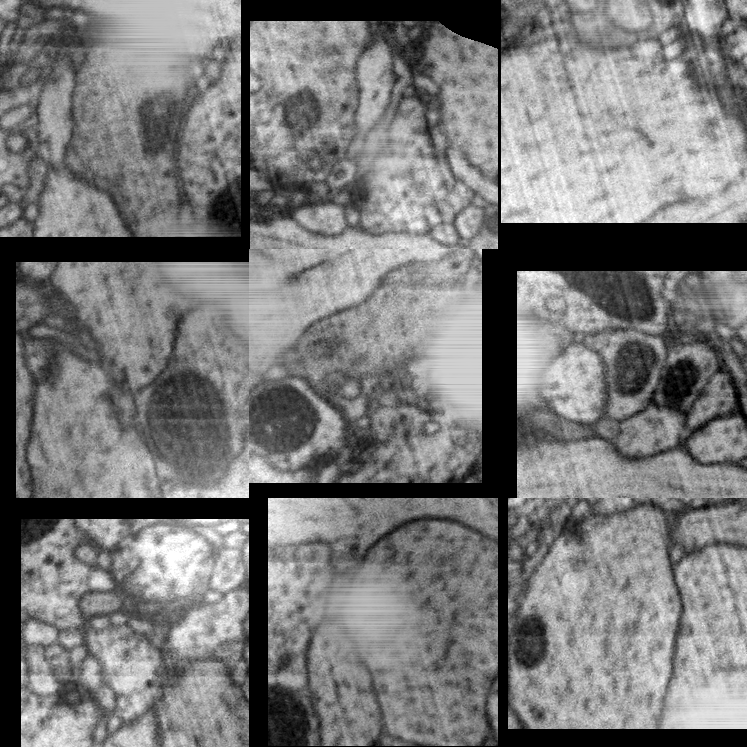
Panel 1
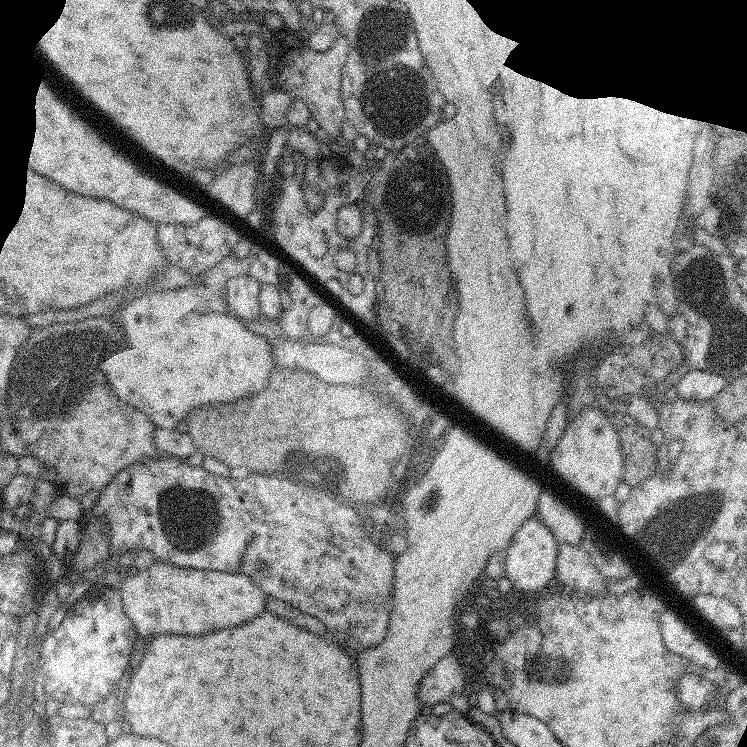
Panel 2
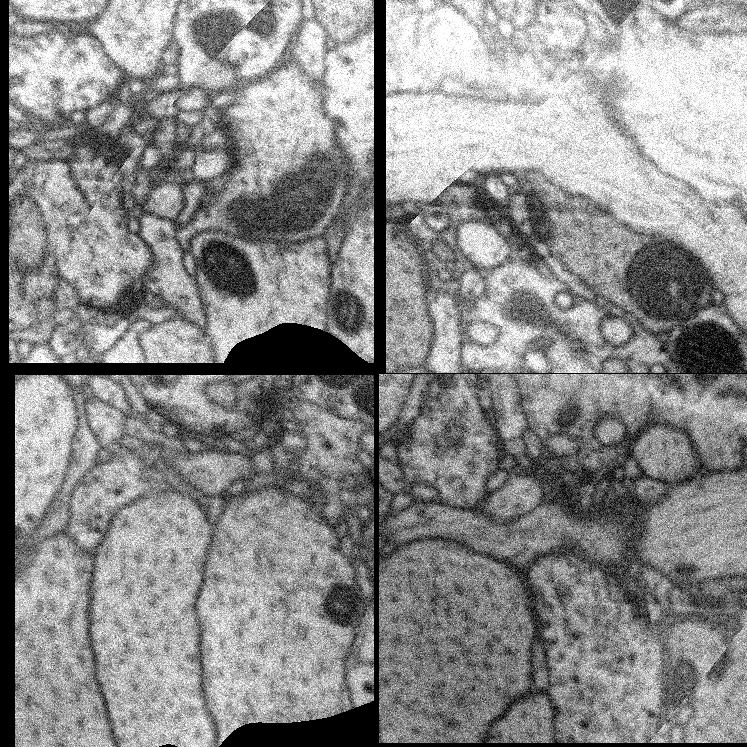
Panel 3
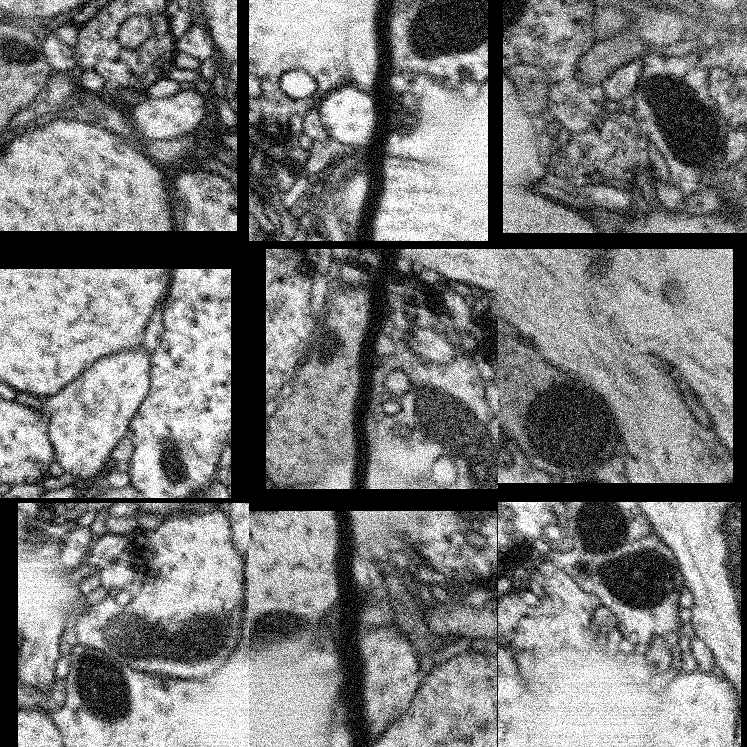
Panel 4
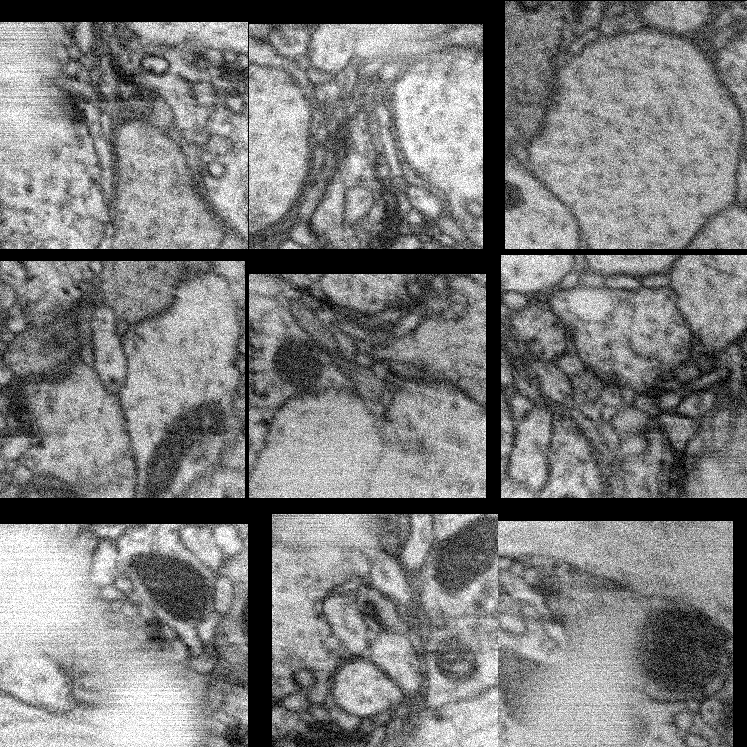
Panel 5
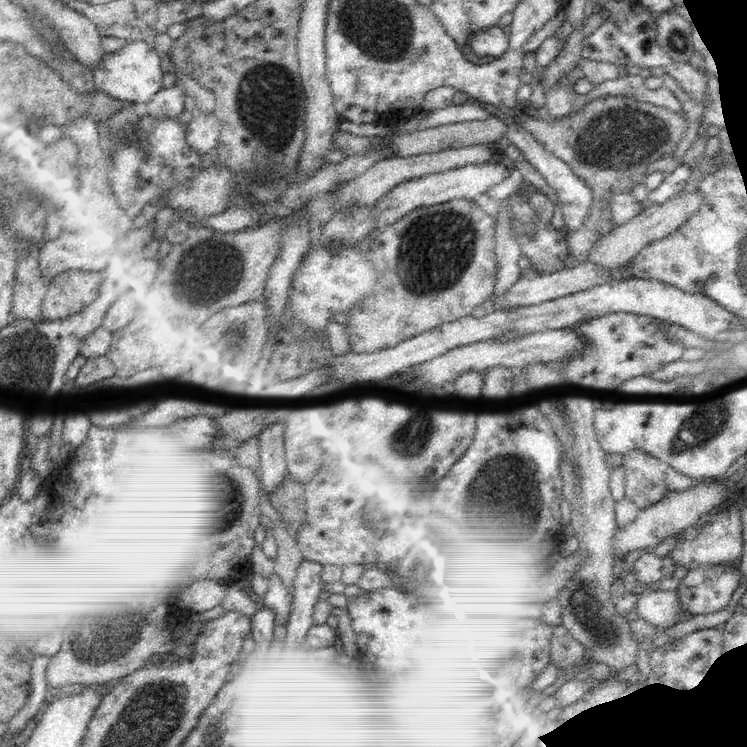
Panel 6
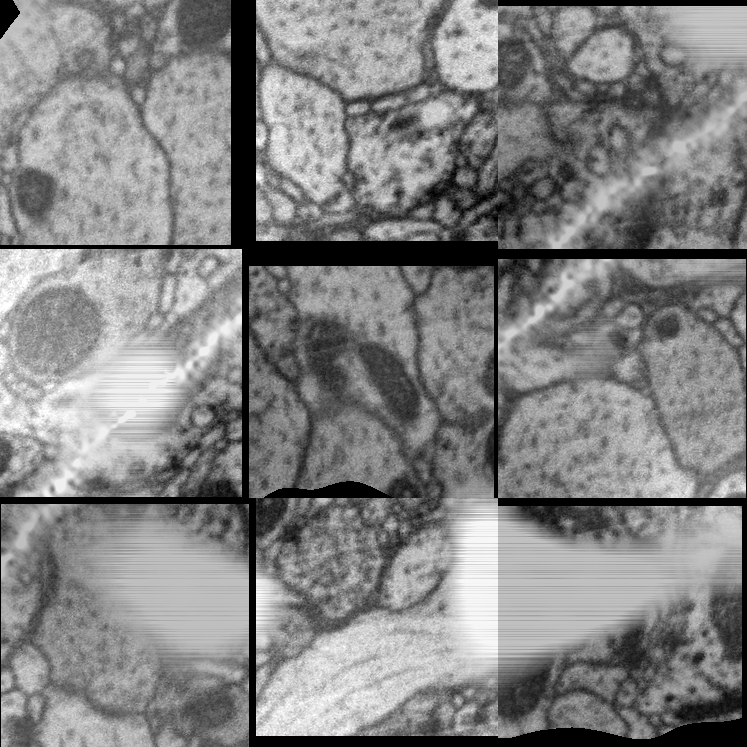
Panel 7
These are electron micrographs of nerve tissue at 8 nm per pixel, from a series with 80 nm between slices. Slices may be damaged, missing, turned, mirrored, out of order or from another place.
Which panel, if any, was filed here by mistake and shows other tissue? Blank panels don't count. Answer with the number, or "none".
6

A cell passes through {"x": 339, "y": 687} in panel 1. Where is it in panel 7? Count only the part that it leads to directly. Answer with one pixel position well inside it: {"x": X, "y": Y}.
{"x": 305, "y": 135}

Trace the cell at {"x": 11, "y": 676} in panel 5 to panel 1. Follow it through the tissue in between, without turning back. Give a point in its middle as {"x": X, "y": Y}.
{"x": 571, "y": 384}

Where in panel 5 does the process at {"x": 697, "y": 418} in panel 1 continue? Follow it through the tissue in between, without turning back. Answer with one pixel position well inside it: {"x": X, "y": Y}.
{"x": 350, "y": 627}

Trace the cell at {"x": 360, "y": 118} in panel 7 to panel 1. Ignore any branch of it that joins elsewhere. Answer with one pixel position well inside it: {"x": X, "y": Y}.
{"x": 161, "y": 564}

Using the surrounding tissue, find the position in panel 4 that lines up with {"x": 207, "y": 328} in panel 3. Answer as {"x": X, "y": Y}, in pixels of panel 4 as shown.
{"x": 66, "y": 734}

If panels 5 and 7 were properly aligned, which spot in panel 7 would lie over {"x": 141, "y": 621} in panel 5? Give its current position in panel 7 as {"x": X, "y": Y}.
{"x": 305, "y": 532}

